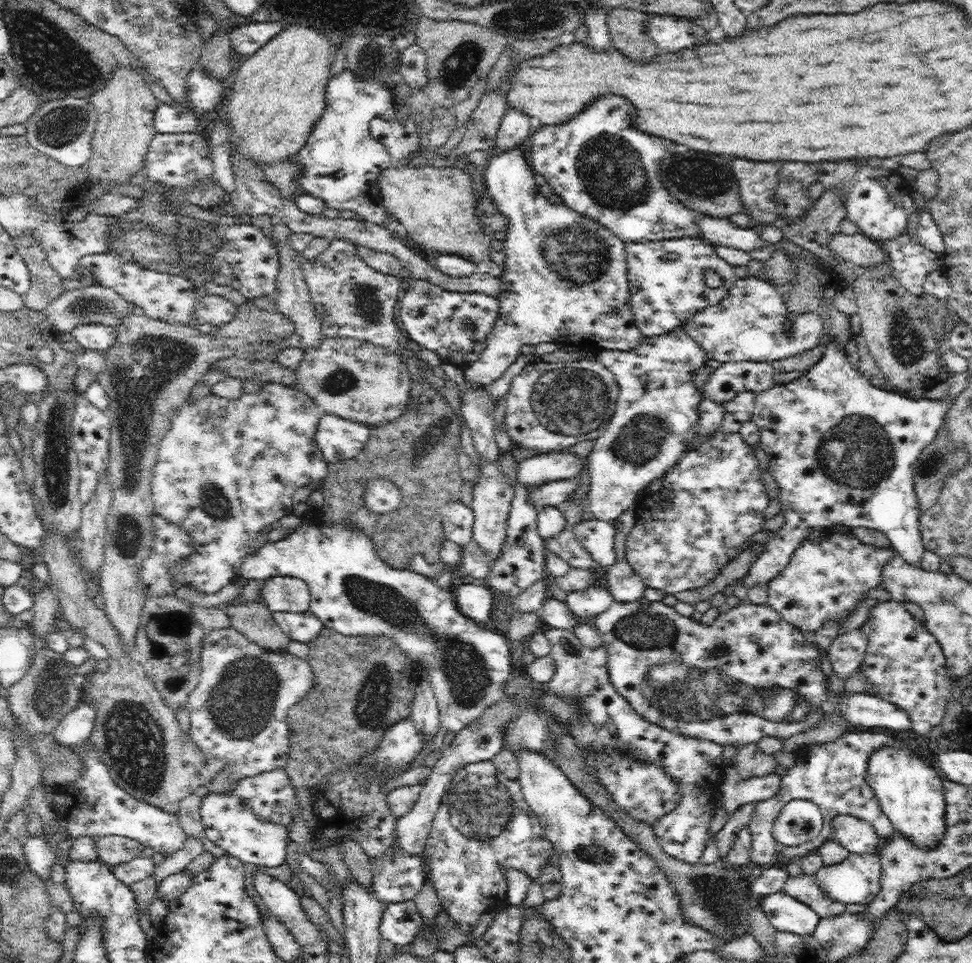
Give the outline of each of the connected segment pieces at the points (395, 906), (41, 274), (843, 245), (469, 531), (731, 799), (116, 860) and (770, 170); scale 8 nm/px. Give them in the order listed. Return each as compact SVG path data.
M414 901L385 904L379 926L382 939L389 940L395 946L404 946L414 942L424 919L418 913Z
M32 234L20 235L13 240L17 252L27 265L31 286L22 295L26 308L44 312L64 292L63 280L49 264L45 251L37 244Z
M838 233L829 245L831 253L857 268L869 268L888 261L888 253L877 240L872 240L862 234Z
M447 501L442 507L441 522L445 537L461 546L473 540L474 514L462 501Z
M728 765L724 770L720 799L728 814L733 815L744 804L768 800L777 796L780 791L781 776L778 774L743 780L738 775L735 766Z
M109 835L96 837L95 848L100 862L114 866L141 856L145 846L128 837Z
M736 158L732 162L732 168L739 182L744 212L758 225L772 225L779 218L774 197L774 188L778 184L778 168L770 162L744 158Z

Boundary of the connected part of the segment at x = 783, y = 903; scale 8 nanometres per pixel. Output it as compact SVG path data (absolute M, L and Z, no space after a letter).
M782 890L758 899L759 908L765 912L768 920L780 932L791 932L799 936L814 932L821 918L806 903L786 894Z

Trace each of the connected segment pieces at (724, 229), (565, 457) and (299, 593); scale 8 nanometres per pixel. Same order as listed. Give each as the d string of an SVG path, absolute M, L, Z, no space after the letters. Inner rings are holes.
M698 214L695 223L700 238L714 246L731 247L748 253L768 246L756 230L738 227L727 217Z
M568 450L531 456L519 462L517 485L538 487L544 483L574 478L584 468L582 460Z
M272 576L260 580L262 598L272 612L297 612L302 614L310 608L310 589L299 578Z

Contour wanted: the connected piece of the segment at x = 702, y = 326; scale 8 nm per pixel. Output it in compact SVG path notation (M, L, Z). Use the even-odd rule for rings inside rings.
M749 275L748 277L738 279L734 286L730 288L729 294L715 306L708 306L704 310L700 310L698 314L694 314L683 324L686 334L695 340L707 357L718 360L718 362L769 362L780 360L780 358L788 358L802 354L806 350L814 348L823 335L823 321L820 316L813 313L798 314L796 320L791 324L791 331L786 331L786 321L789 317L787 304L782 296L778 294L778 290L771 283L764 279Z

